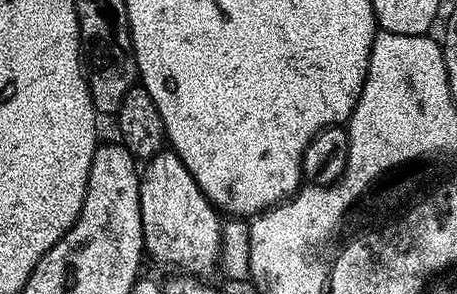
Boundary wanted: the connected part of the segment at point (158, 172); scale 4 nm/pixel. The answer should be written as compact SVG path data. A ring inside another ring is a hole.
M163 148L145 163L141 171L142 187L140 188L140 208L142 209L142 231L146 241L145 253L150 254L162 266L175 266L190 276L206 276L210 269L217 267L222 253L223 219L219 211L206 199L196 184L192 172L182 162L179 154L173 149Z

